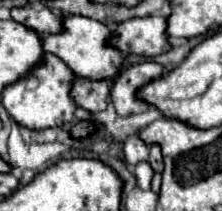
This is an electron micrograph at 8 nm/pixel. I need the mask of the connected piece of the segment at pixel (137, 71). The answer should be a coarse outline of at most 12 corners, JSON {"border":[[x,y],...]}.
{"border":[[151,60],[123,70],[111,88],[117,114],[147,110],[135,96],[165,68]]}

